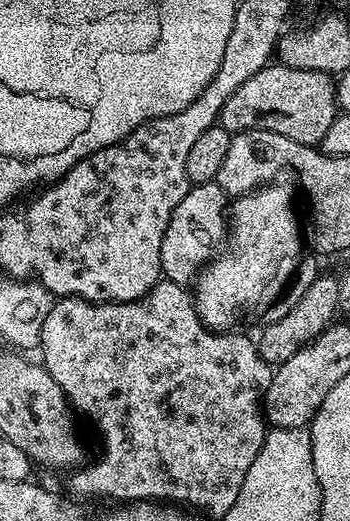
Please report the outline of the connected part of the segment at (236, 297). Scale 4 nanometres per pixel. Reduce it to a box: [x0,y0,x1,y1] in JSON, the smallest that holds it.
[195,183,303,331]

